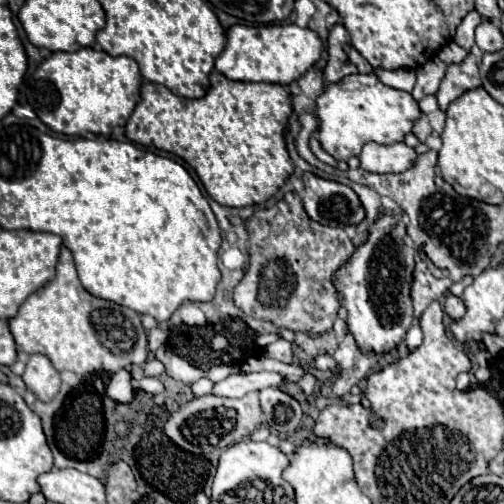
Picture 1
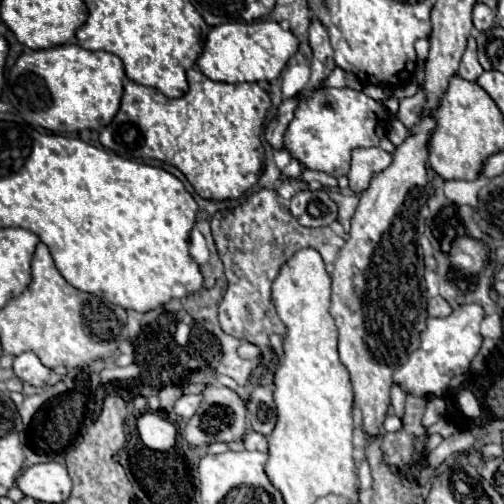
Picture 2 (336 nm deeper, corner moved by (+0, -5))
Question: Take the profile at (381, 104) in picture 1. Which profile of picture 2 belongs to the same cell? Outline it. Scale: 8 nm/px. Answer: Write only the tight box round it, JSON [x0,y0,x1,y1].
[284,88,386,178]

